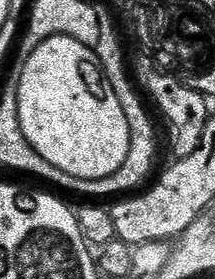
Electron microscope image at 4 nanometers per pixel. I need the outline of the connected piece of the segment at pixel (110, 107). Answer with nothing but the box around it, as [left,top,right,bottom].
[17,35,129,179]

